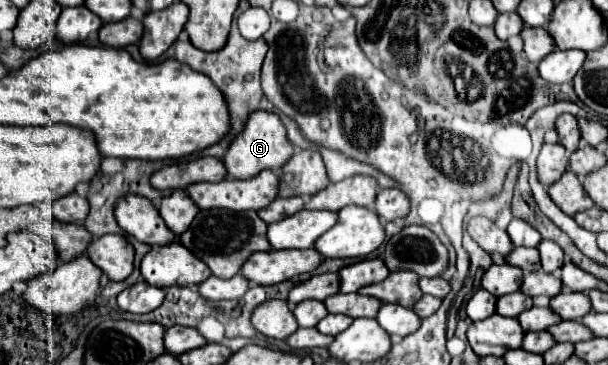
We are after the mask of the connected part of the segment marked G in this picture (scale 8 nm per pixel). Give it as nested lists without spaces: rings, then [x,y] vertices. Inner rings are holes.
[[[256,111],[256,113],[250,113],[244,131],[230,145],[224,157],[224,165],[228,169],[228,175],[232,175],[234,179],[250,179],[250,177],[256,177],[264,169],[280,169],[294,153],[296,149],[288,141],[286,127],[280,121],[280,117],[276,113]]]

